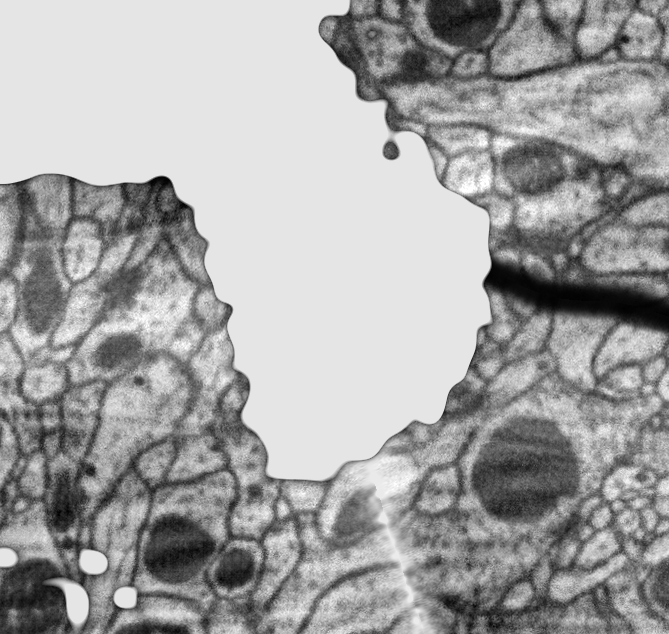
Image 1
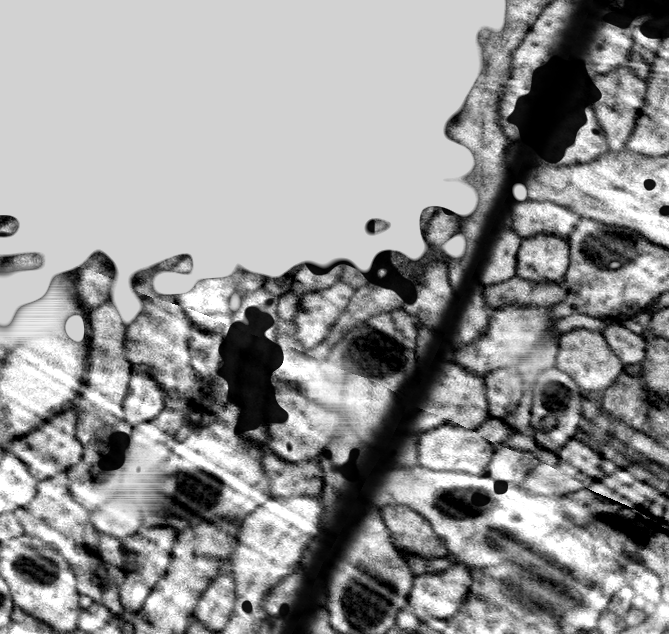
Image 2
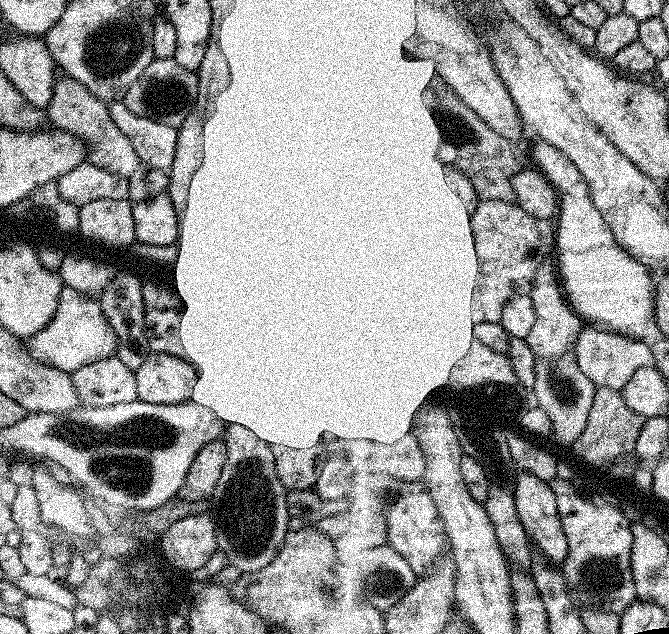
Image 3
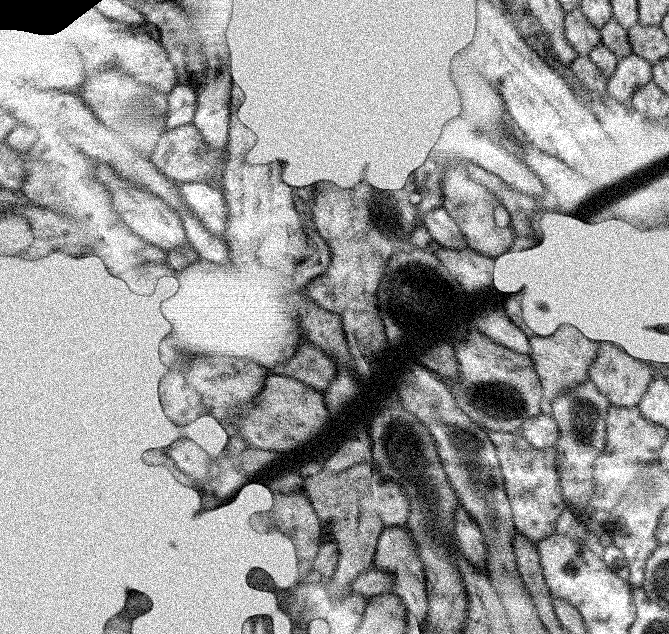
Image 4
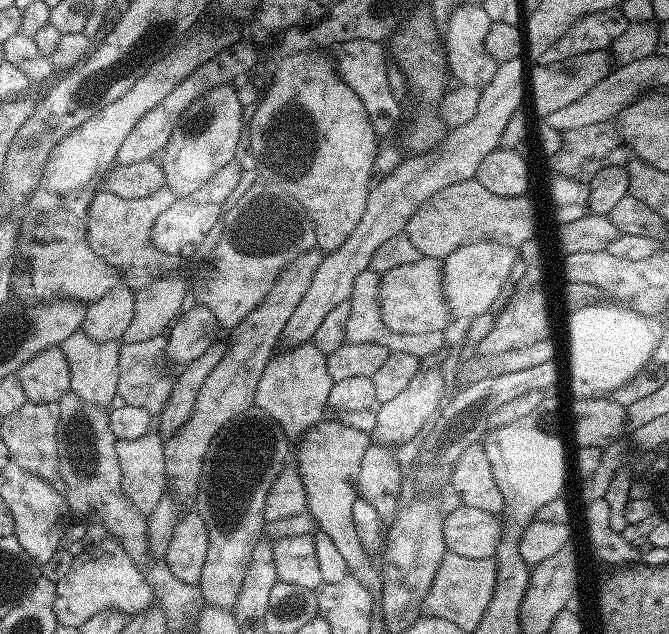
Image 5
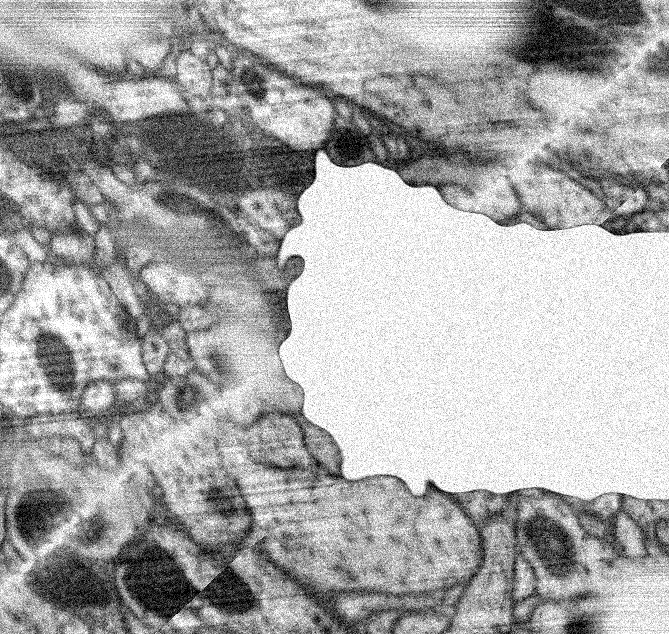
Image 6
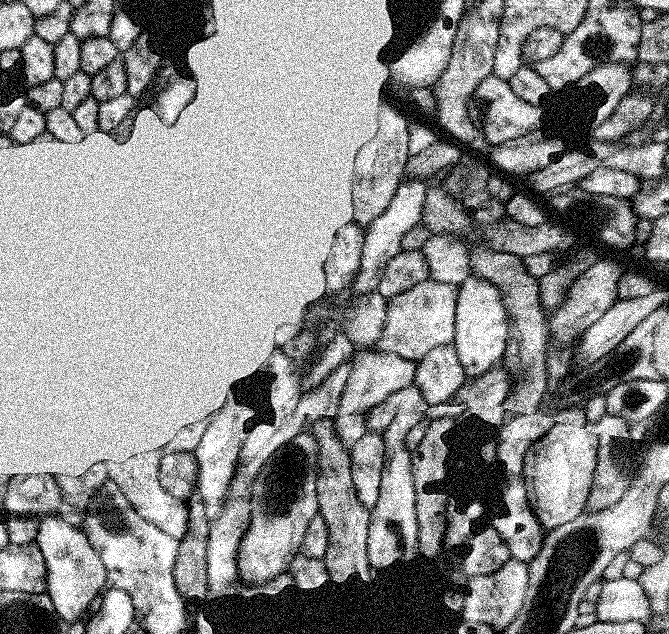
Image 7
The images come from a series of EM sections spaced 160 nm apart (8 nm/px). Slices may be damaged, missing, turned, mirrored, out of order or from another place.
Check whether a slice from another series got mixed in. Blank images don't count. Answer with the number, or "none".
6

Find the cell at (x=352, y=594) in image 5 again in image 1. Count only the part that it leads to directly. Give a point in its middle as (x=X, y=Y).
(x=320, y=565)

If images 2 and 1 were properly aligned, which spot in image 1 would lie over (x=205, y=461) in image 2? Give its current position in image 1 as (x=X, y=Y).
(x=130, y=317)

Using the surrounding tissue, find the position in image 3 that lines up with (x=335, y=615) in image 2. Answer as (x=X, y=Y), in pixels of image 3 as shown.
(x=281, y=553)

